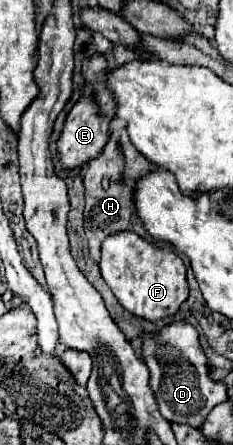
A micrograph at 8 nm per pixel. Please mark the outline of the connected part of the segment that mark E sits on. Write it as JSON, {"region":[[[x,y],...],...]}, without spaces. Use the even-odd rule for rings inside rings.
{"region":[[[81,97],[67,113],[57,141],[57,157],[63,169],[79,169],[95,159],[109,139],[107,125],[109,119],[95,115],[91,97]]]}

